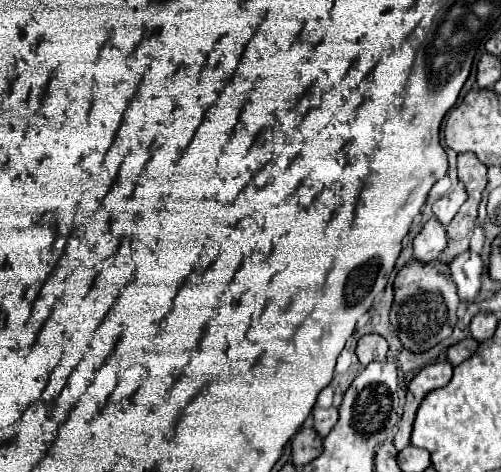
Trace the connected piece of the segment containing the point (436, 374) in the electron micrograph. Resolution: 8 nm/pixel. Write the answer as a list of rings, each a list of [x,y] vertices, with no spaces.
[[[449,362],[427,364],[413,376],[413,380],[407,386],[407,402],[403,408],[403,418],[399,422],[399,432],[395,434],[395,440],[393,440],[397,450],[403,450],[405,446],[409,446],[415,412],[417,412],[421,400],[425,398],[425,394],[435,388],[445,386],[451,380],[451,376],[453,376],[453,366]]]

